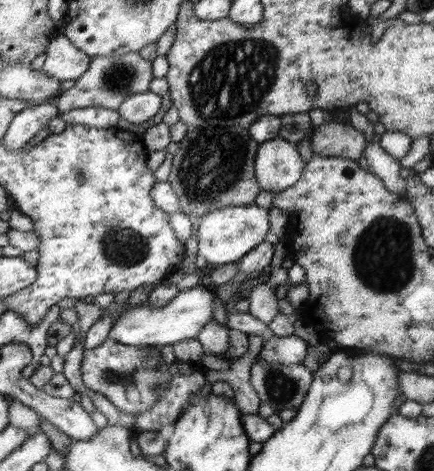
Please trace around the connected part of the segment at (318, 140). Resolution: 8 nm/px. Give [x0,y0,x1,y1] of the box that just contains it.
[308,120,366,161]

